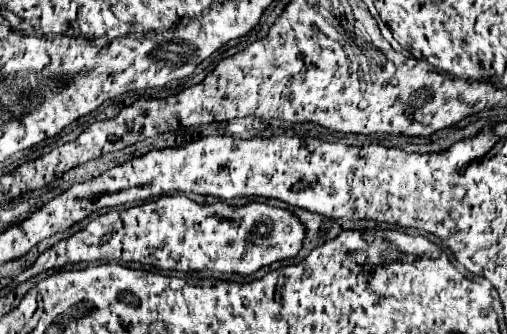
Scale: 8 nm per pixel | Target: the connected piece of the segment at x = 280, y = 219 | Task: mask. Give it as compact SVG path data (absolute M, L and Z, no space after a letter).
M182 194L160 196L152 202L144 202L144 204L126 208L122 212L110 210L110 212L94 218L84 230L72 234L70 238L60 240L58 244L54 244L46 252L42 252L36 258L36 262L20 274L20 282L28 280L32 276L38 276L42 272L48 272L48 270L60 270L60 268L74 264L74 262L88 262L90 264L90 262L98 262L98 260L136 262L142 266L154 266L158 270L180 270L180 272L216 270L222 274L236 272L236 274L248 276L248 274L260 270L262 266L270 266L274 262L296 256L298 250L302 248L302 240L304 240L304 226L286 208L268 206L262 202L250 202L244 206L228 206L226 202L199 204L182 196Z

